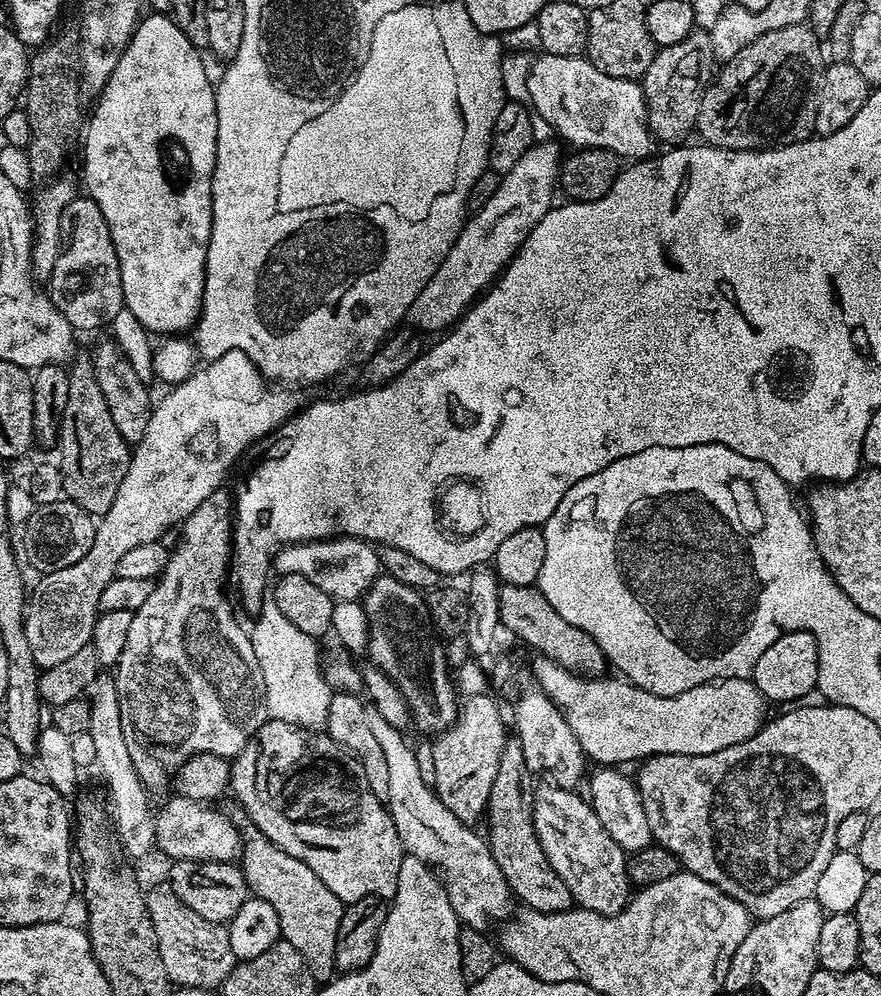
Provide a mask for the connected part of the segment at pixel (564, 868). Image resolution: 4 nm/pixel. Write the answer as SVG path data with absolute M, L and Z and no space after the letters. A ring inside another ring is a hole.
M552 782L542 785L537 792L535 789L531 797L534 830L542 850L546 850L546 858L550 858L550 866L566 882L573 901L591 912L616 916L630 899L630 860L624 847L606 834L606 826L598 822L591 803L579 794Z

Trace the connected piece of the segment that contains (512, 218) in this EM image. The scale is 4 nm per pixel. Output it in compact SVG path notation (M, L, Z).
M556 142L533 143L522 158L518 158L518 162L514 162L514 166L500 176L494 198L465 219L454 246L450 246L450 254L442 258L434 278L422 286L422 294L418 294L410 306L406 320L413 324L409 325L417 333L440 334L451 328L468 311L477 296L508 267L517 250L526 242L530 230L534 230L534 226L538 226L538 222L542 222L545 214L554 207L552 186L554 190L562 161L559 147L561 145Z

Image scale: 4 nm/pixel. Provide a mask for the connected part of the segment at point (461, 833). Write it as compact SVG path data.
M377 714L369 715L370 734L374 734L375 741L382 748L382 755L386 758L388 776L388 795L386 807L392 816L394 826L398 830L398 838L402 842L405 853L418 857L422 862L438 870L444 881L444 889L448 892L450 906L454 906L456 917L461 925L469 928L487 929L488 916L497 922L503 921L513 911L514 897L506 878L502 878L502 870L498 870L498 862L494 862L494 854L488 848L487 839L475 831L475 827L461 822L442 806L436 796L436 790L426 779L426 772L420 769L420 760L416 752L404 741L405 733L390 726L386 720Z

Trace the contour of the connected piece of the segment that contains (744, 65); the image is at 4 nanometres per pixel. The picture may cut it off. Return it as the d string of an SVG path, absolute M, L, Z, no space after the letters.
M807 23L782 26L782 30L770 30L754 42L750 42L734 58L723 61L724 68L715 73L704 92L702 106L698 110L695 131L699 139L711 148L734 150L758 150L790 146L794 142L812 139L816 132L816 111L820 105L820 86L824 82L826 52L821 37Z

